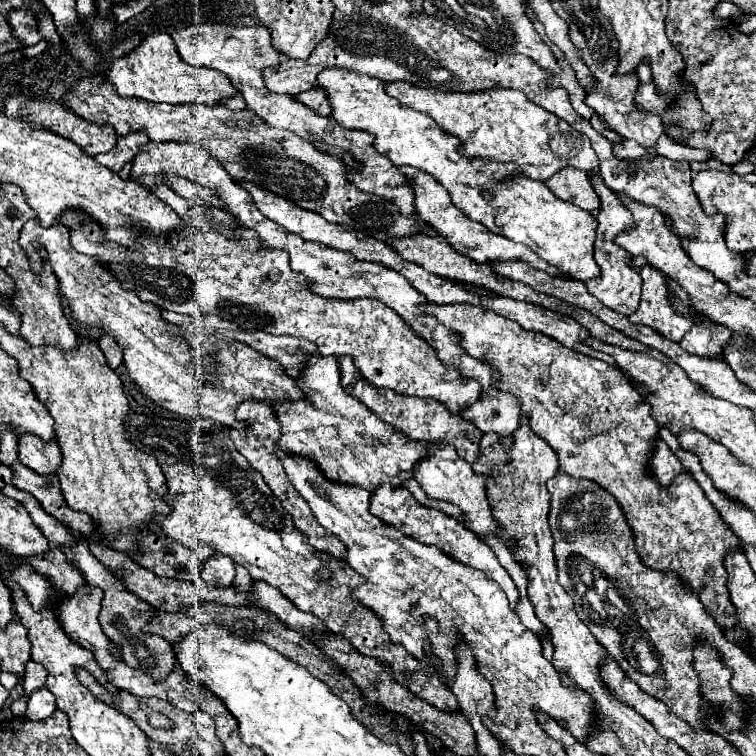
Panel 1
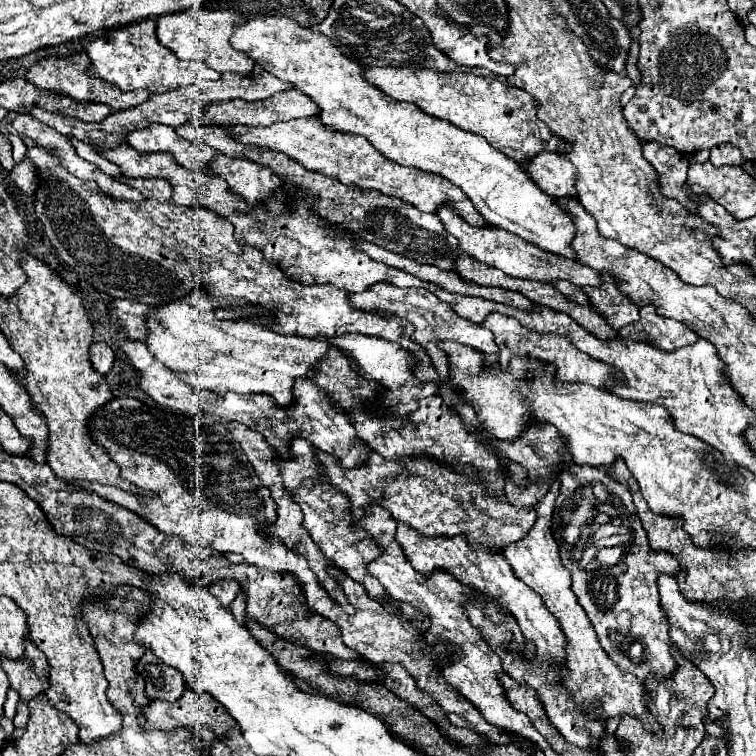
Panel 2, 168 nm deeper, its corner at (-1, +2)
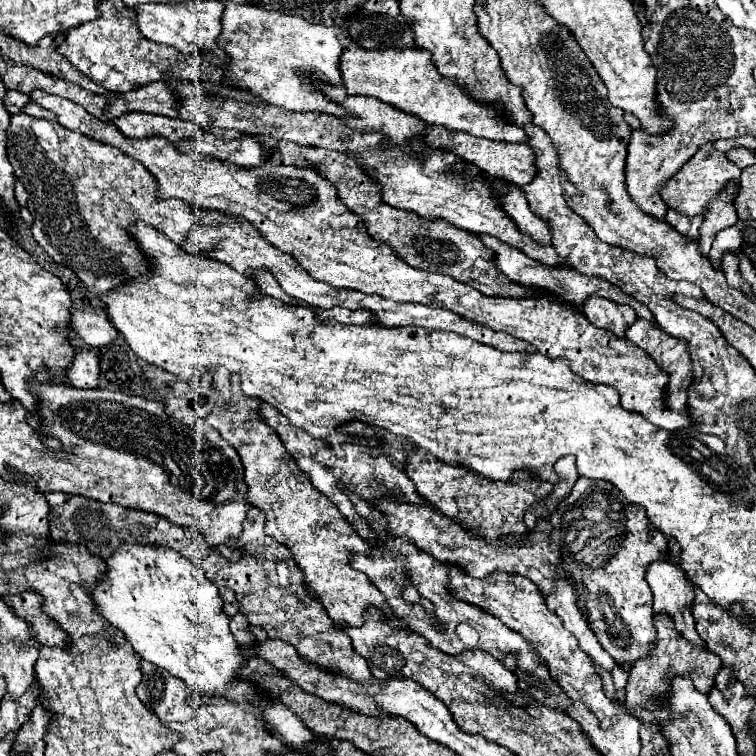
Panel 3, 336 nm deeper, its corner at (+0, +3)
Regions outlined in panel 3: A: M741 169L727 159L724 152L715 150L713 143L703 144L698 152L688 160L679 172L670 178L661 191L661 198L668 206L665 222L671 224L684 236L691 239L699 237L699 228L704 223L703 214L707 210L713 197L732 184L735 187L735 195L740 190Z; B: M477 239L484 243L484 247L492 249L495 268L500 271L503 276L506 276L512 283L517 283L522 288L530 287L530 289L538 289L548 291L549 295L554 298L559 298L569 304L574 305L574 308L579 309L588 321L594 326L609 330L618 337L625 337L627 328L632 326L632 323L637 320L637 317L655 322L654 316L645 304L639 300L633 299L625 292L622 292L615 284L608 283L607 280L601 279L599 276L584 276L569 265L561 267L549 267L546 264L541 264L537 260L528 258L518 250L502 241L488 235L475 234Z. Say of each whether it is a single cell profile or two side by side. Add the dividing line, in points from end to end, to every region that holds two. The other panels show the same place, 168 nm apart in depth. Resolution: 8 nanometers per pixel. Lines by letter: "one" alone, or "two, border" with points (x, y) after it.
A: two, border (668, 207), (674, 207), (679, 212), (690, 216), (702, 216)
B: two, border (579, 309), (590, 295), (596, 295), (617, 303), (627, 304), (637, 316)

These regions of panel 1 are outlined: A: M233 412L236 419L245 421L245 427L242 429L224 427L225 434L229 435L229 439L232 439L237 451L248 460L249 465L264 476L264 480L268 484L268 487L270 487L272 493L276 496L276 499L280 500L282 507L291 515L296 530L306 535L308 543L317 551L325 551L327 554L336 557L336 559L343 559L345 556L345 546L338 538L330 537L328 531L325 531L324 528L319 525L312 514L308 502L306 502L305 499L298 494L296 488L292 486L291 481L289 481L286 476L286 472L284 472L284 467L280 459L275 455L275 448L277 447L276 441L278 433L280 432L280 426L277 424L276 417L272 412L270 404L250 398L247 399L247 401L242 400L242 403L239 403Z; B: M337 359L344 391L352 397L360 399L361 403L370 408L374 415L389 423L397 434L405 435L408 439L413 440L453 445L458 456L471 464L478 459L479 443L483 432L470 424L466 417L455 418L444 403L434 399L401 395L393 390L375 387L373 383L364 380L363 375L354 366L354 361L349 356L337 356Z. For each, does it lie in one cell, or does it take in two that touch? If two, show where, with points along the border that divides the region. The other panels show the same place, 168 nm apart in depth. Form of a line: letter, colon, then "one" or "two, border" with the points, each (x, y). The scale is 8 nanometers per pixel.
A: one
B: one

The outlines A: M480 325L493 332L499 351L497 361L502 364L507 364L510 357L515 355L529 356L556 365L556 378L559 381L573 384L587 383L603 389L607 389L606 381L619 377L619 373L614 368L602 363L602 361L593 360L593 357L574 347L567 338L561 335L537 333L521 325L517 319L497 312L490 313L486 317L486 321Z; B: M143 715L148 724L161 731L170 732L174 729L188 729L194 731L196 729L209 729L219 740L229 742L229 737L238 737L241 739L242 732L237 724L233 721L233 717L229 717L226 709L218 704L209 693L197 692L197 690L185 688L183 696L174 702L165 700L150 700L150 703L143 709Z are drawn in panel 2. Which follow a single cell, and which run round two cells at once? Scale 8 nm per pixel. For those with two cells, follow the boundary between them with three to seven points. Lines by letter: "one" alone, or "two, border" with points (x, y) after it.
A: one
B: one

